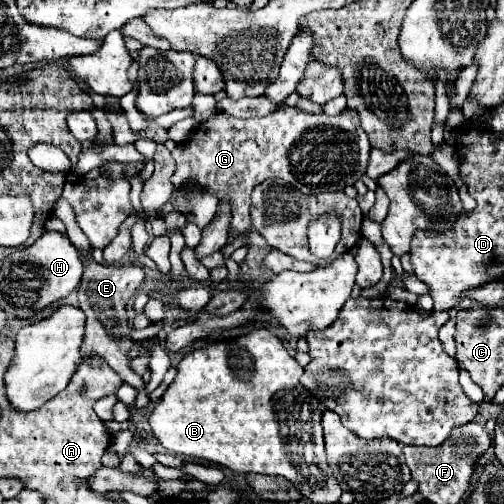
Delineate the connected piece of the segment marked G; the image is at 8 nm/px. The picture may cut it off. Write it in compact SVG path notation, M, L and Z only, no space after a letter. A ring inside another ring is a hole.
M278 106L268 116L246 120L218 112L198 126L190 142L182 142L172 150L176 160L172 184L180 190L186 180L196 180L216 198L228 198L232 202L230 232L232 236L242 236L252 226L248 210L256 184L268 178L282 178L304 194L344 190L366 174L370 150L372 146L360 126L360 118L350 108L338 116L328 116Z

